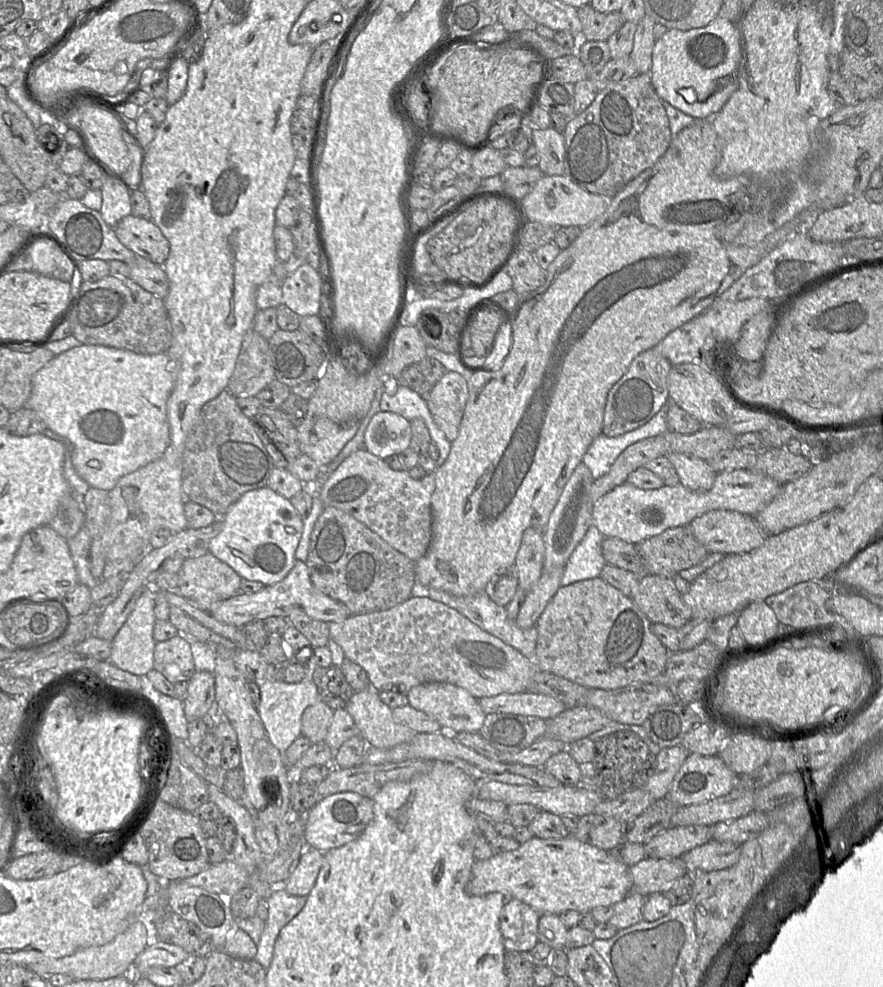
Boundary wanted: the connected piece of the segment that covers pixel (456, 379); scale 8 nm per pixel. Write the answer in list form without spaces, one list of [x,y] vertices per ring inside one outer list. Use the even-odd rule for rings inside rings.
[[[447,371],[434,385],[427,401],[435,424],[450,442],[458,436],[467,401],[467,381],[454,371]]]

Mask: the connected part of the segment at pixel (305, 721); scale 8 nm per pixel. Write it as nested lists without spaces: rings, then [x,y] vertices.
[[[321,699],[315,704],[307,707],[301,720],[301,732],[303,736],[307,737],[312,744],[324,742],[328,728],[333,718],[334,710],[332,710],[324,701]]]

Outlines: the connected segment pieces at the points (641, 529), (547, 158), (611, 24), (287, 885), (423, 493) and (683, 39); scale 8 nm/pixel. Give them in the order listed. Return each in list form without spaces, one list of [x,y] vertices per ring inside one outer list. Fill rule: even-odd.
[[[737,469],[717,473],[713,486],[707,491],[692,491],[680,482],[673,486],[664,485],[658,489],[640,489],[624,482],[592,503],[592,523],[604,537],[615,537],[628,543],[638,544],[668,528],[687,526],[694,518],[711,510],[731,510],[754,517],[772,501],[780,487],[780,483],[754,469]]]
[[[552,128],[533,129],[533,142],[539,154],[538,167],[544,175],[564,175],[564,134]]]
[[[590,4],[577,8],[581,22],[580,40],[607,41],[625,22],[620,12],[603,13]]]
[[[306,848],[300,857],[299,863],[291,876],[279,888],[284,888],[293,896],[308,896],[315,885],[317,876],[323,864],[324,853],[315,848]]]
[[[361,448],[350,454],[322,481],[319,497],[325,507],[335,507],[351,514],[394,549],[412,561],[417,561],[427,552],[432,538],[431,497],[434,490],[434,473],[428,473],[424,478],[415,480],[408,470],[395,471],[384,459]]]
[[[717,16],[708,25],[687,31],[667,29],[652,50],[649,75],[661,98],[696,120],[711,120],[738,88],[739,33],[734,22]]]

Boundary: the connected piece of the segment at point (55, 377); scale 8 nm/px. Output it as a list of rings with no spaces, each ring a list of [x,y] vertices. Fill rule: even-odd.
[[[85,345],[71,348],[55,357],[32,377],[30,396],[23,408],[34,410],[44,421],[47,429],[67,439],[67,449],[71,447],[71,461],[77,474],[94,488],[111,491],[118,480],[129,473],[149,464],[162,456],[170,443],[170,427],[167,418],[167,400],[175,384],[175,362],[167,353],[137,354],[130,350],[113,348],[103,345]]]

